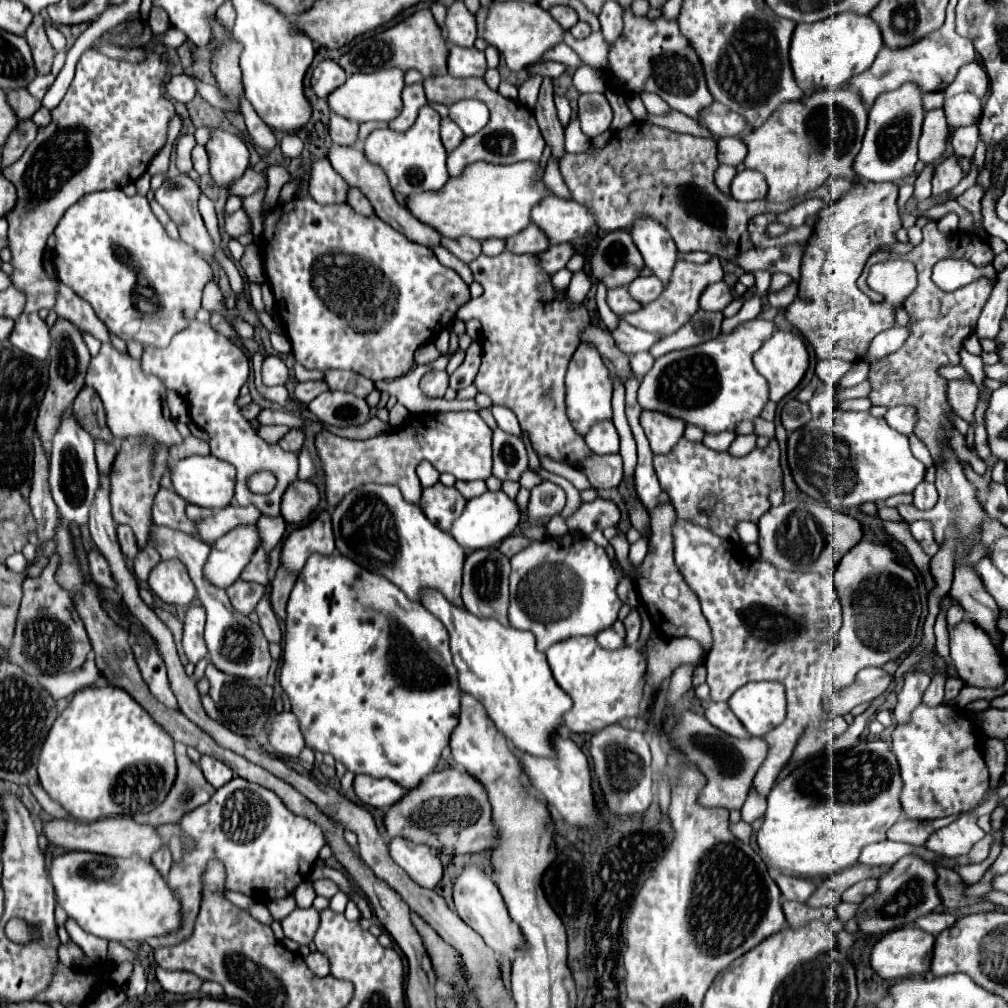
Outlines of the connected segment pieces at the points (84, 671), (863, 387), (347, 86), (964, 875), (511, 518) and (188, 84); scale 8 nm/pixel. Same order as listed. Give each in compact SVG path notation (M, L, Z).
M88 658L80 668L72 670L72 672L58 672L54 676L38 676L38 682L50 692L50 696L54 700L60 700L60 698L68 698L70 694L74 694L86 686L94 686L98 676L100 676L100 672L96 668L94 660Z
M864 381L857 386L847 389L839 389L838 397L839 401L842 402L846 399L866 397L870 393L871 386L868 381Z
M394 66L394 68L384 68L384 70L378 70L372 74L352 74L350 78L346 78L346 82L340 88L336 88L328 96L328 102L330 102L332 112L336 112L348 120L354 120L358 124L372 122L372 120L390 122L400 114L402 88L404 88L404 70Z
M994 843L989 856L983 862L966 866L957 866L954 871L956 871L964 881L974 884L983 877L986 870L994 863L1000 852L1001 843Z
M502 490L484 492L482 496L466 502L464 512L454 520L450 534L464 550L482 550L482 548L492 548L504 538L508 538L516 530L518 522L520 522L520 510L514 504L514 500L510 500Z
M188 74L172 76L170 82L166 84L166 90L168 90L168 96L172 100L188 104L196 96L196 78L188 76Z

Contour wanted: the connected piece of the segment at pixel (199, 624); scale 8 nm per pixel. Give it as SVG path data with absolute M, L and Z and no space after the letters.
M190 606L186 612L186 620L184 620L182 646L184 646L184 652L192 664L206 658L206 654L208 654L208 648L204 642L204 622L206 622L204 608Z

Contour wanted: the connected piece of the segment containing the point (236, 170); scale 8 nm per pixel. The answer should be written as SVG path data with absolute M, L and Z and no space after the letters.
M212 128L206 152L210 158L210 174L220 186L228 188L228 184L240 178L248 168L250 152L244 140L232 132Z

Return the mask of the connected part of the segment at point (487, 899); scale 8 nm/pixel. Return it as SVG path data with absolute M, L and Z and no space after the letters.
M466 864L460 874L456 876L454 888L452 888L452 898L454 898L454 908L458 916L474 930L478 932L484 942L498 954L498 956L512 956L516 950L516 944L520 944L520 928L510 922L508 910L502 902L502 896L498 892L496 882L476 864Z

